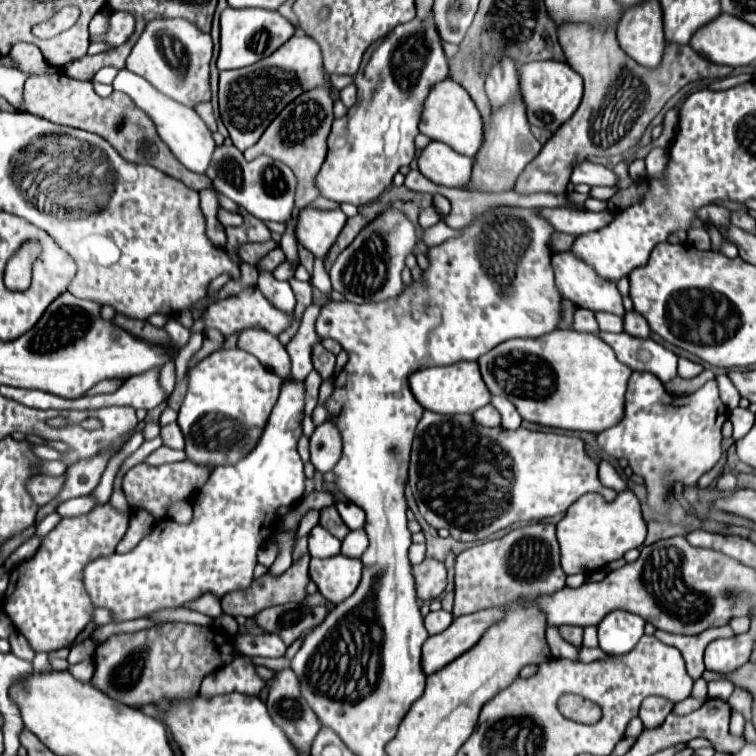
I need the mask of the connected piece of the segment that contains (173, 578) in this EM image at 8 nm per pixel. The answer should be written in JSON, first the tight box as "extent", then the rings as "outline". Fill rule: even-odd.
{"extent":[85,383,305,621],"outline":[[[283,383],[281,395],[271,411],[269,423],[263,431],[257,447],[231,467],[217,467],[209,481],[203,485],[193,503],[193,521],[189,525],[179,525],[171,519],[159,521],[153,531],[129,553],[109,555],[97,559],[85,569],[85,587],[97,607],[107,607],[115,613],[115,621],[127,621],[137,617],[147,617],[155,611],[167,607],[181,607],[187,601],[201,597],[203,593],[213,593],[223,597],[235,589],[249,587],[253,581],[253,569],[257,565],[257,549],[271,539],[279,521],[275,509],[281,505],[295,505],[303,497],[305,473],[303,463],[297,453],[297,439],[301,437],[301,421],[305,407],[305,383]]]}

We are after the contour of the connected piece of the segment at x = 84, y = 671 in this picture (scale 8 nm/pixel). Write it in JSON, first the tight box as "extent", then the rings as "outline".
{"extent":[69,661,93,681],"outline":[[[81,661],[77,665],[71,665],[69,673],[79,681],[89,681],[93,677],[93,661]]]}

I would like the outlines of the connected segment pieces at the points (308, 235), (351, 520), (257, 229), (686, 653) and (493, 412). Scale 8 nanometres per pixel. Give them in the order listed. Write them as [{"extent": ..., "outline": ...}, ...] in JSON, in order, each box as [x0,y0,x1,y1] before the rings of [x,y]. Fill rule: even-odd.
[{"extent":[297,207,347,257],"outline":[[[305,207],[297,213],[297,241],[317,257],[325,257],[341,233],[347,217],[341,209],[323,211]]]},{"extent":[335,501,365,529],"outline":[[[339,501],[335,507],[349,529],[363,529],[365,513],[361,507],[357,507],[355,503],[349,503],[349,501]]]},{"extent":[225,207,271,265],"outline":[[[239,207],[239,213],[243,215],[243,225],[225,228],[227,235],[225,250],[230,258],[238,265],[241,264],[241,260],[236,254],[236,249],[240,245],[247,242],[265,242],[271,237],[271,233],[269,233],[269,229],[265,227],[263,221],[259,221],[253,215],[249,215],[249,211],[245,211],[241,207]]]},{"extent":[655,625,733,679],"outline":[[[729,625],[725,627],[715,627],[715,629],[707,629],[699,635],[677,635],[677,633],[667,633],[667,631],[661,631],[657,629],[655,631],[655,637],[665,643],[665,645],[673,645],[681,651],[683,659],[685,659],[685,667],[687,667],[687,673],[693,677],[693,679],[699,679],[701,673],[705,671],[703,667],[703,651],[705,647],[715,641],[715,639],[721,639],[721,637],[733,637],[733,629]],[[697,667],[697,671],[695,671]]]},{"extent":[473,405,501,427],"outline":[[[485,405],[485,407],[477,409],[473,413],[473,419],[475,419],[475,423],[485,425],[485,427],[499,427],[501,425],[501,415],[497,413],[497,409],[493,405]]]}]

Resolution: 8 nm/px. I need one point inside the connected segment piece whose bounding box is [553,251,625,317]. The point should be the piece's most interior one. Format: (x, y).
(577, 282)

